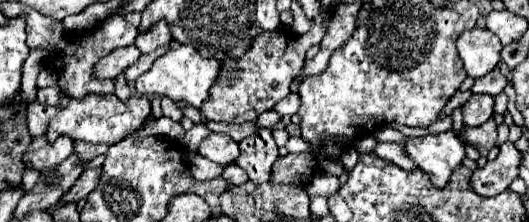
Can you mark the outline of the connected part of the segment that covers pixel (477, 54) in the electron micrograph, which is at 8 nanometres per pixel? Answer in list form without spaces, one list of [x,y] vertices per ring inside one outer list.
[[[471,28],[457,40],[459,56],[471,78],[481,78],[491,72],[499,62],[499,38],[487,28]]]

